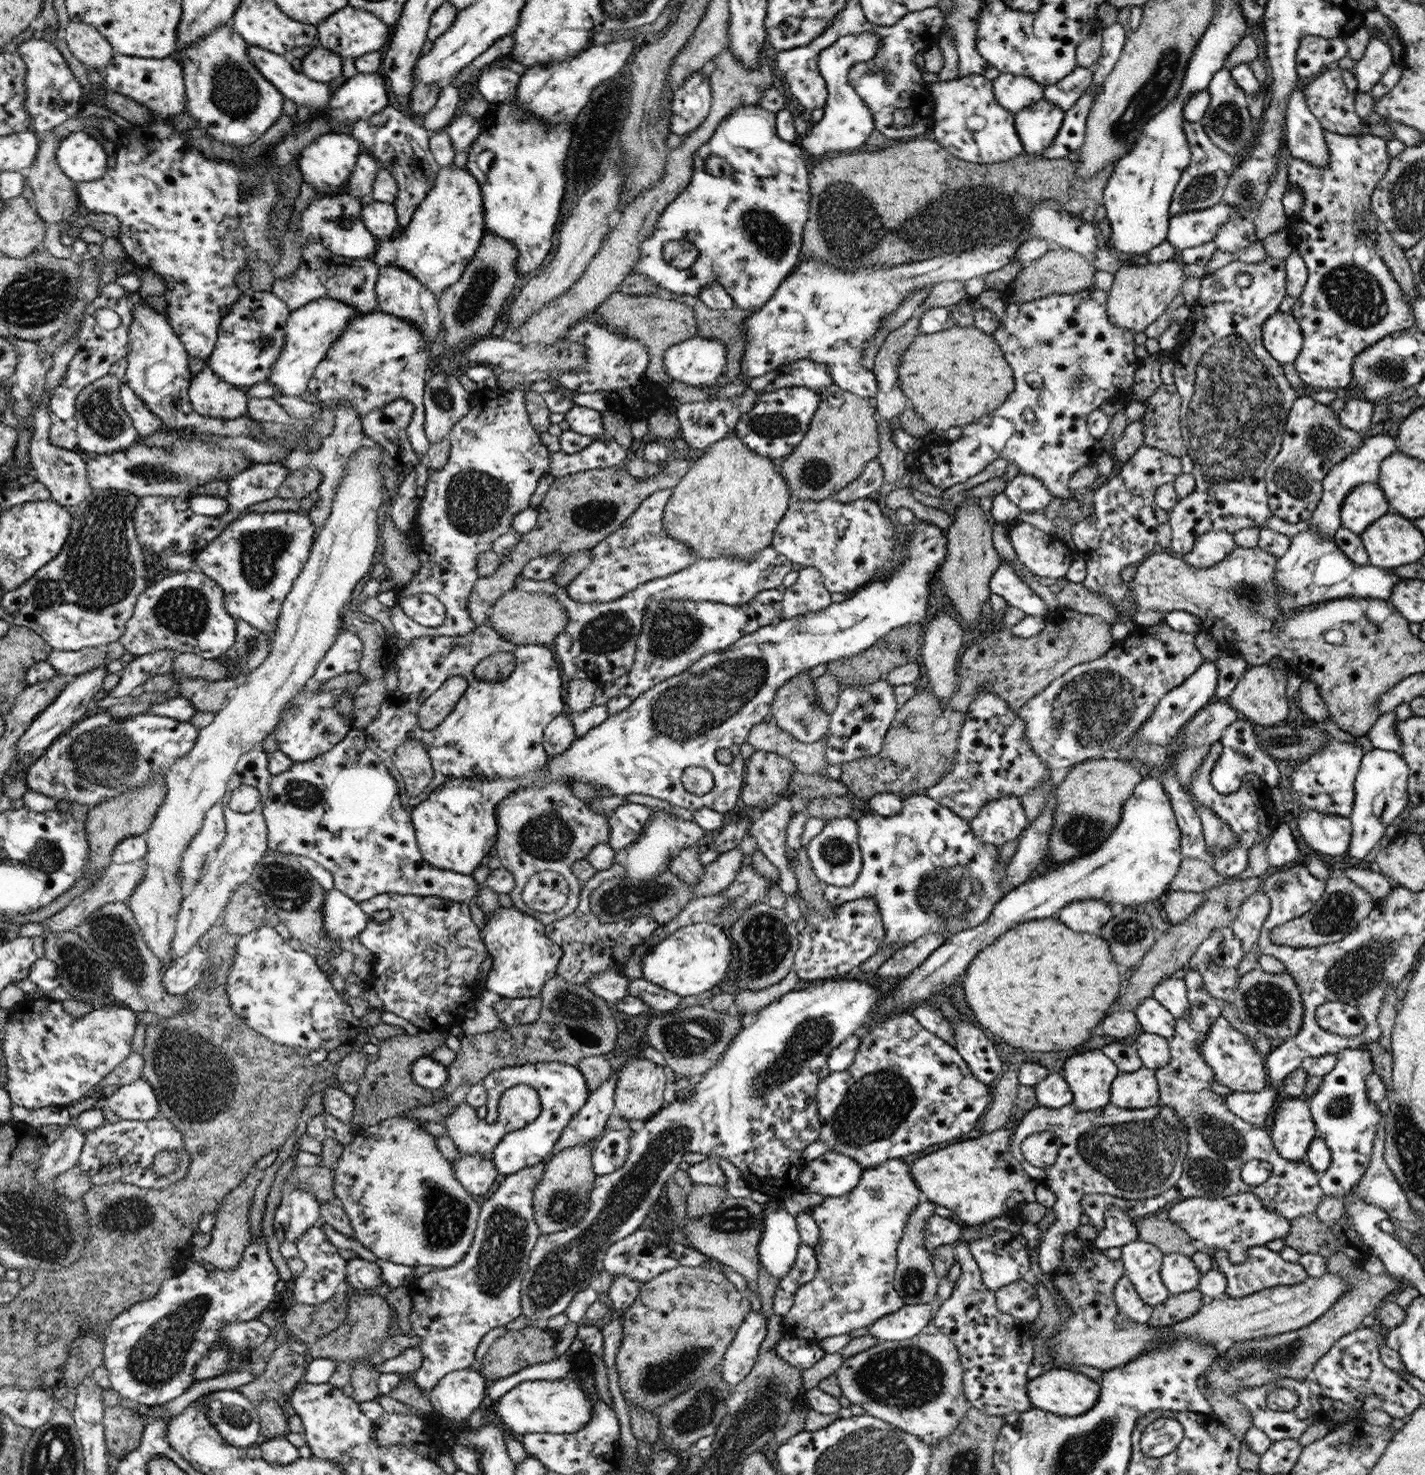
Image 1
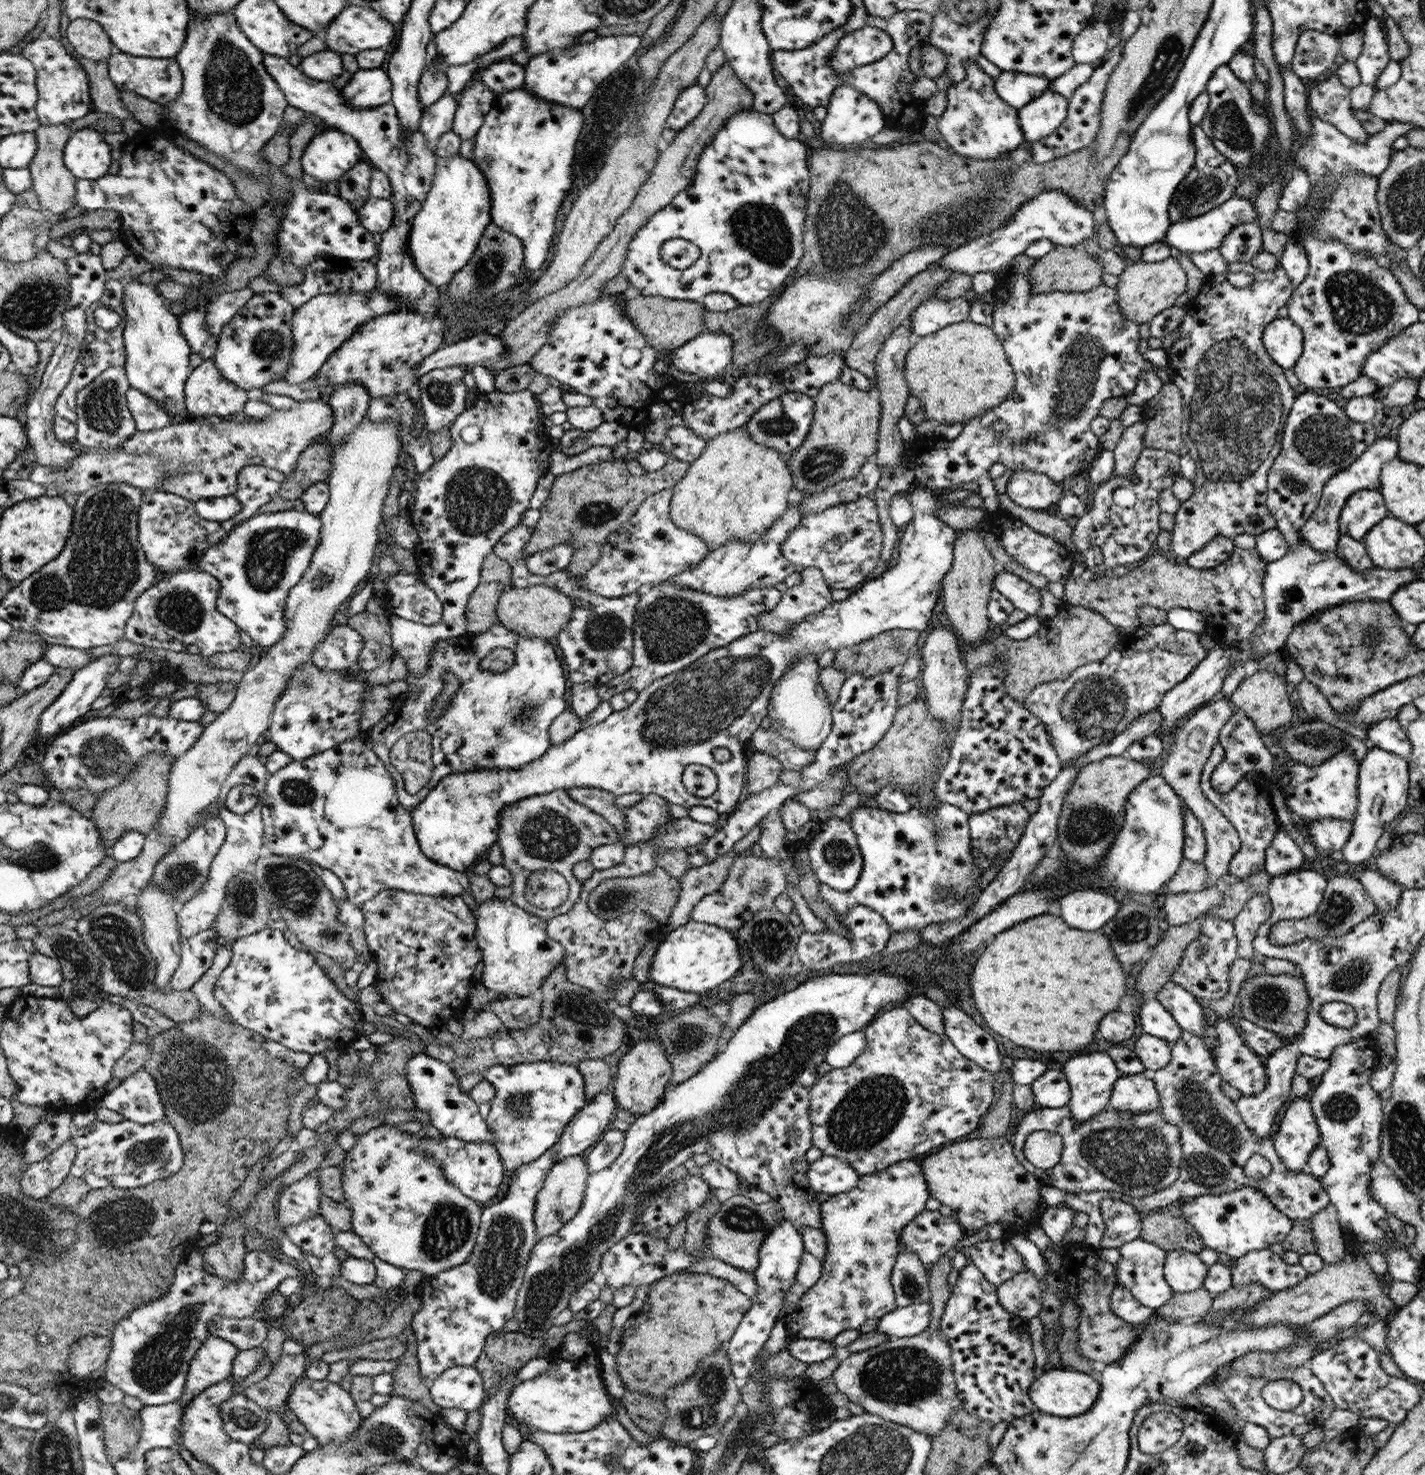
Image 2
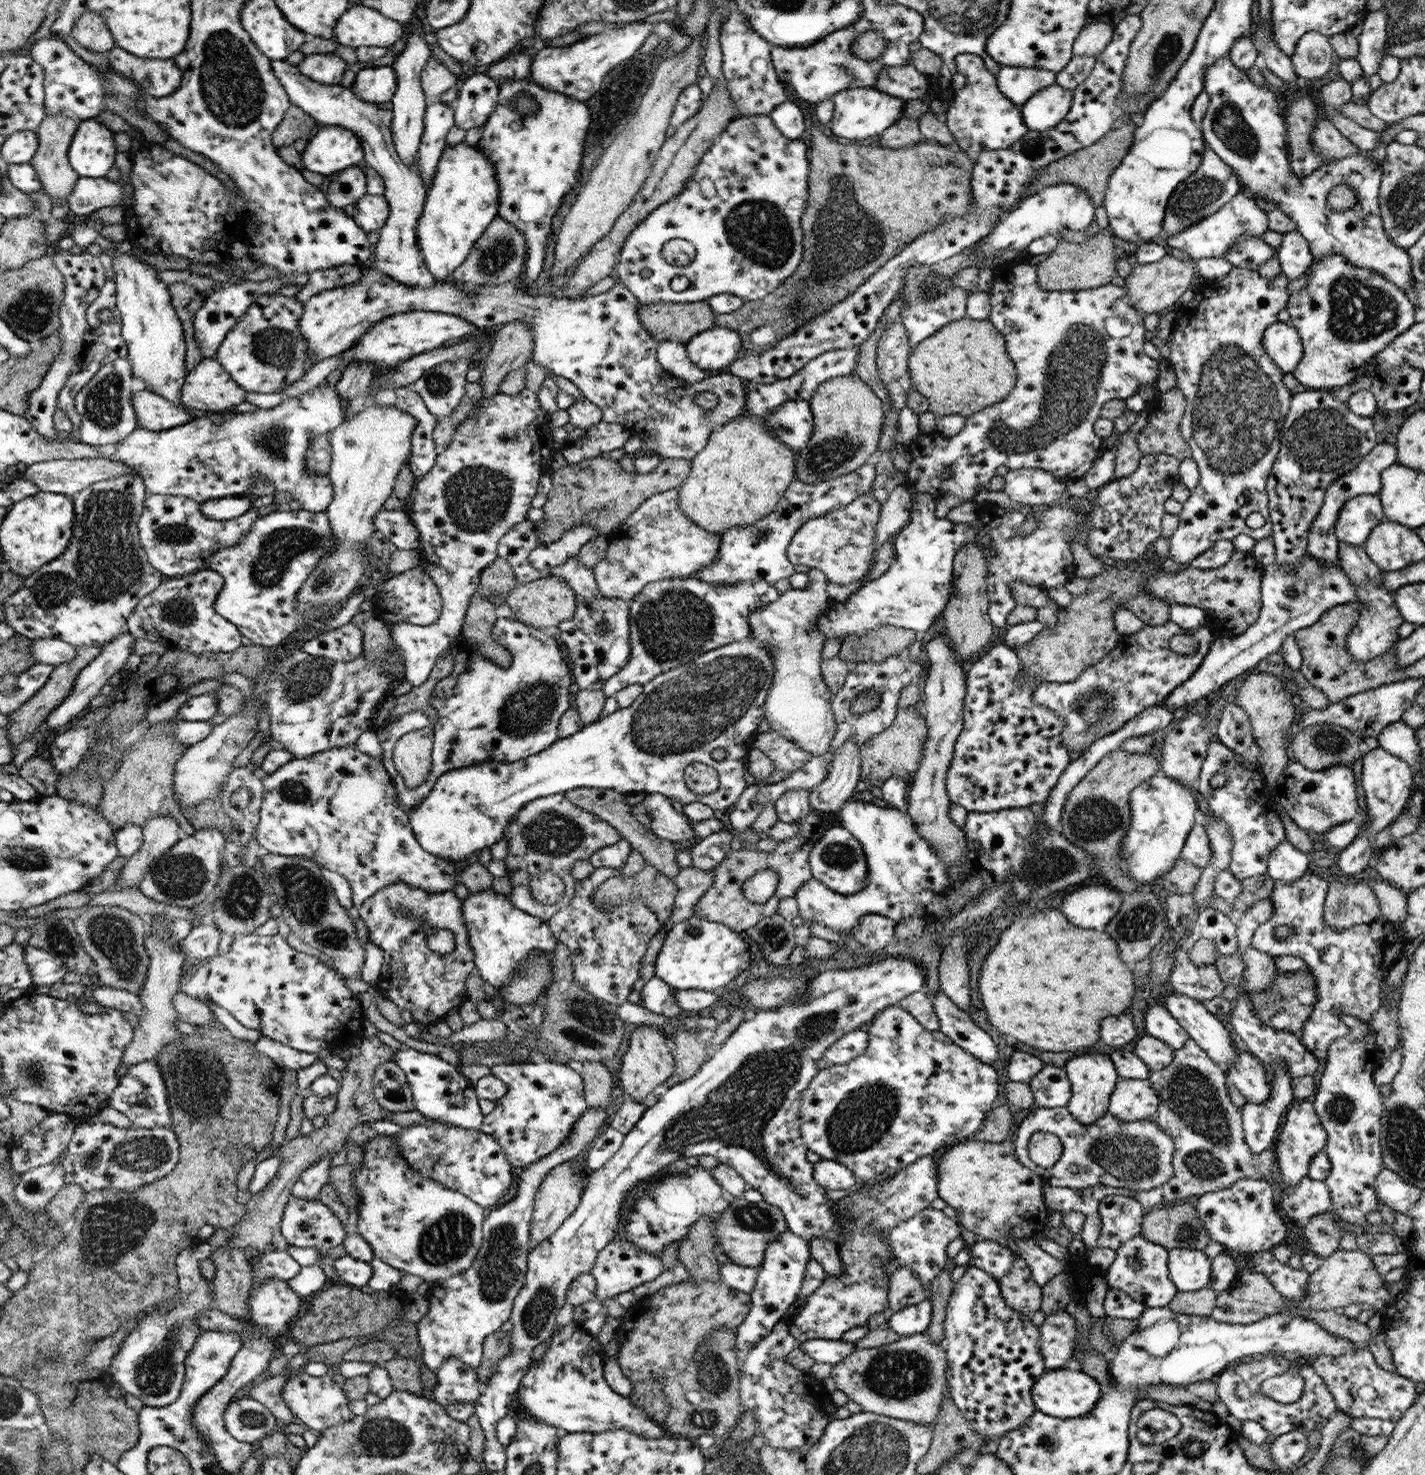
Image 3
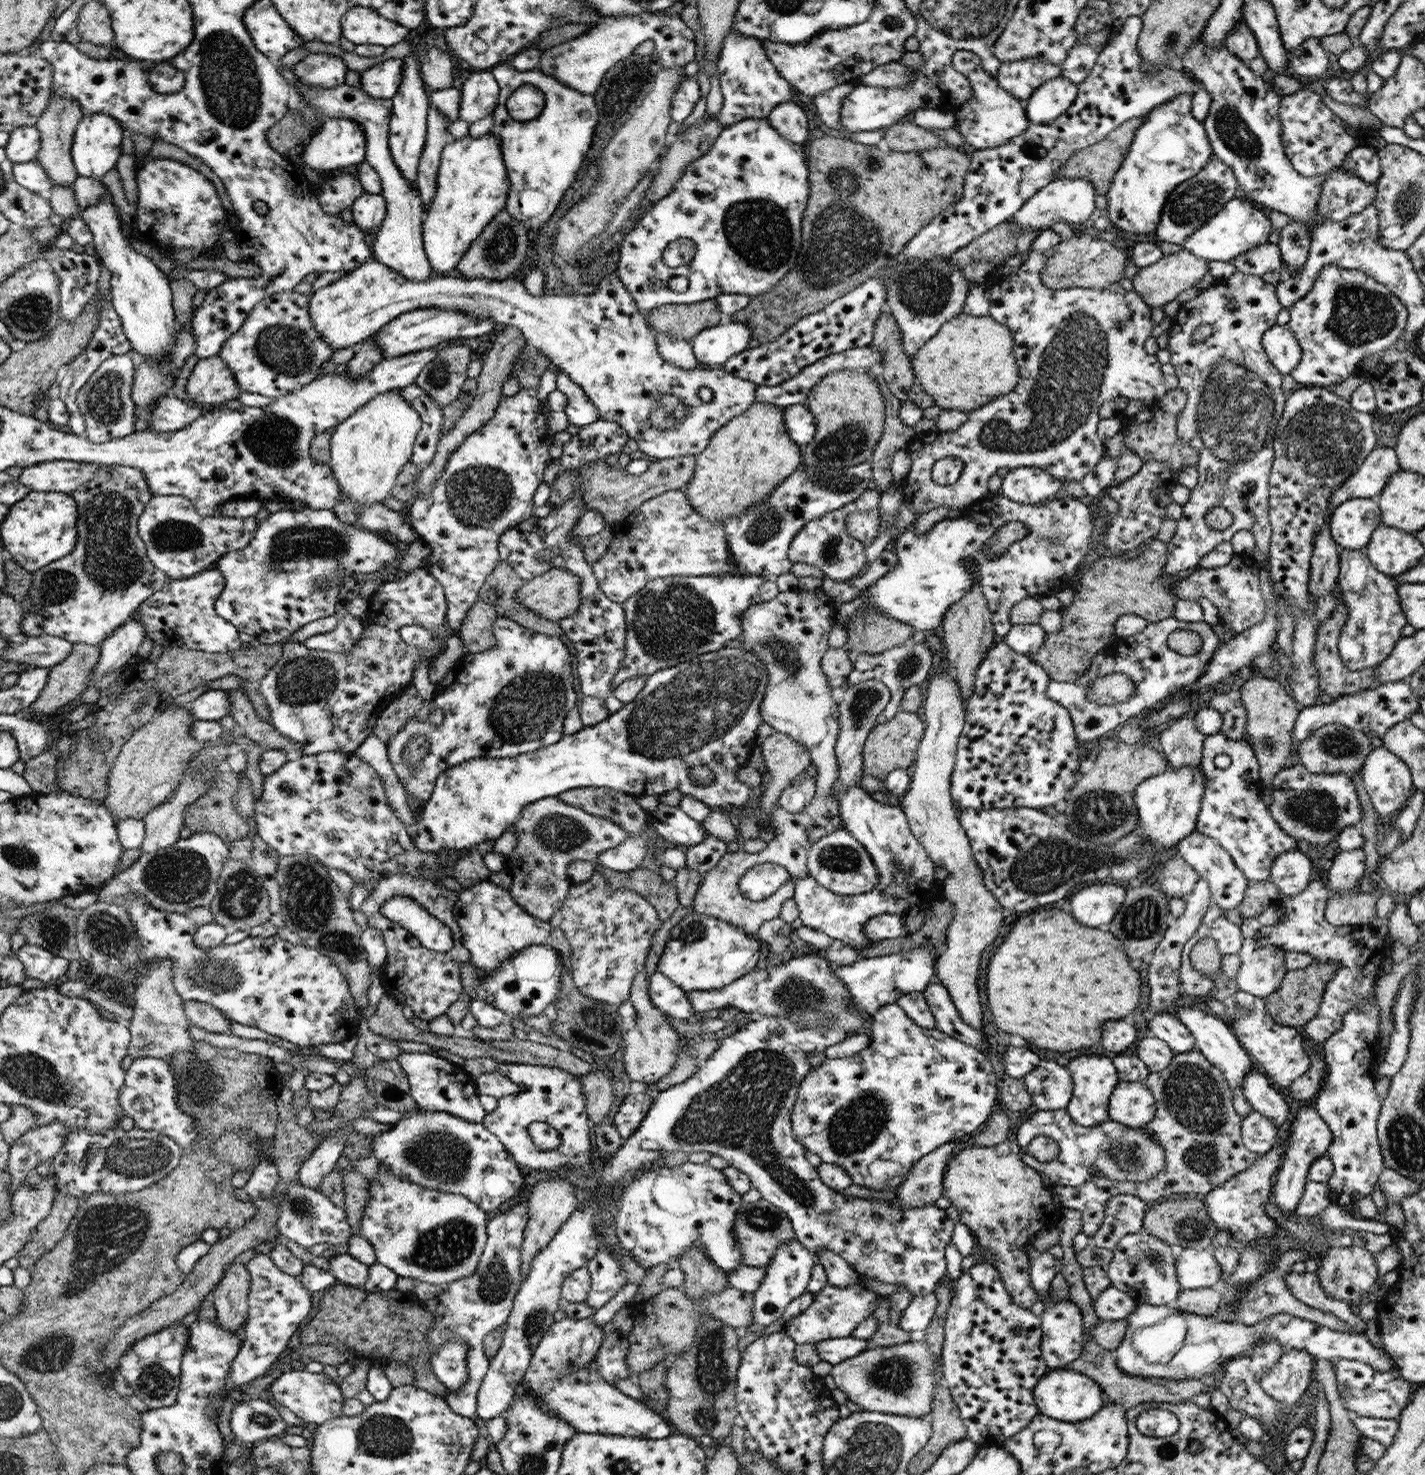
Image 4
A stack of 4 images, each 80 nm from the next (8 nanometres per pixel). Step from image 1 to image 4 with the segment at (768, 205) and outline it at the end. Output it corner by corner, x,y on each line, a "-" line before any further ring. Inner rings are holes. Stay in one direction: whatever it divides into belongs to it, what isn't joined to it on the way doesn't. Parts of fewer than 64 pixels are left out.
750,118
738,122
725,128
711,150
689,164
671,193
648,209
634,230
619,240
620,258
616,263
618,277
636,298
640,312
649,326
649,312
662,305
694,304
715,299
724,293
750,297
762,295
779,284
798,260
806,202
808,164
802,145
782,138
768,119
-
677,238
689,238
698,248
695,257
688,264
675,268
664,262
663,252
-
675,276
685,276
688,279
689,287
686,291
675,292
668,287
668,282

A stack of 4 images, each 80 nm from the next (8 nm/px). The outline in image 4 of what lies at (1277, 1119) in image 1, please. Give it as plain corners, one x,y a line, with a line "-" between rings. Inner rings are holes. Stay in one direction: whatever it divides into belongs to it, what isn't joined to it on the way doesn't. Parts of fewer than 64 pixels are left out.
1302,1106
1296,1112
1296,1118
1292,1120
1290,1132
1287,1136
1287,1147
1281,1162
1282,1166
1277,1172
1276,1184
1274,1184
1274,1191
1272,1191
1272,1196
1274,1196
1276,1204
1278,1204
1278,1208
1282,1210
1282,1214
1286,1218
1297,1220
1295,1208
1308,1182
1307,1176
1310,1166
1318,1157
1326,1155
1332,1139
1332,1132
1330,1132
1328,1125
1322,1120
1320,1115
1317,1114
1314,1107

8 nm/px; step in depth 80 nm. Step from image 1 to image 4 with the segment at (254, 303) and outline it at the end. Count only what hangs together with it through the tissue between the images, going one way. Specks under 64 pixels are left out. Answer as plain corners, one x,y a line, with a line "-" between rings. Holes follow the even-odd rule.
293,290
271,294
263,298
248,313
242,328
239,328
223,344
223,351
217,356
228,364
235,373
242,392
253,392
277,399
285,394
301,389
316,380
322,366
326,366
334,354
333,348
323,341
311,321
310,298

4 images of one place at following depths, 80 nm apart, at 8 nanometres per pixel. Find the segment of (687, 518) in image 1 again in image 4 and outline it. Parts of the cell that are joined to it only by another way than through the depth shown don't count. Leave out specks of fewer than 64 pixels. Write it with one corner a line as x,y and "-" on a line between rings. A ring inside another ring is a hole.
755,402
740,416
732,418
722,429
718,430
711,438
710,444
702,453
695,455
694,476
690,484
684,487
691,505
703,514
710,522
722,522
725,524
731,516
745,512
753,504
759,504
769,498
769,494
775,492
780,484
797,468
802,461
802,446
792,442
790,435
784,426
785,407
765,402

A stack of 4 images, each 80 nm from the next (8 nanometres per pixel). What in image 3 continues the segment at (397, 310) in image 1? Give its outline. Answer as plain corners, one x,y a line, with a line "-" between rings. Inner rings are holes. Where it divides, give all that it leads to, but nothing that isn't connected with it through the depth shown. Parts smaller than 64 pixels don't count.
285,59
272,61
272,67
275,70
275,74
279,76
280,83
286,88
292,103
295,103
297,108
312,117
317,124
320,126
338,125
355,132
364,151
362,164
377,170
378,174
384,179
387,185
384,196
390,203
391,213
387,219
387,225
380,230
380,238
373,247
371,263
379,267
379,270
382,270
384,274
391,275
396,282
404,283
404,286
432,286
436,280
431,271
427,269
427,263
422,255
418,239
419,222
423,218
427,200
427,183
423,181
418,158
410,166
399,158
399,154
396,151
393,129
394,104
392,102
364,102
355,92
352,92
349,88
344,88
342,85
326,85
315,82
314,79
307,78
307,75
302,74
298,66
287,63

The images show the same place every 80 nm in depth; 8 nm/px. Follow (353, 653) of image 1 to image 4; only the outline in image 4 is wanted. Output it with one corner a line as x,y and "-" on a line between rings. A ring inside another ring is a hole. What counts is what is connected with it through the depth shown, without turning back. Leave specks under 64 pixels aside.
341,611
335,615
339,619
335,630
310,636
303,644
314,650
327,650
328,652
352,650
353,644
360,641
360,637
362,637
363,624
358,617

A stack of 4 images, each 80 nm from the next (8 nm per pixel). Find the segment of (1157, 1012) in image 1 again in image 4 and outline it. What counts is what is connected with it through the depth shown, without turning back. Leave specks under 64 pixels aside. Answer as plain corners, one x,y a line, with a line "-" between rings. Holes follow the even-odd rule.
1167,1012
1156,1013
1147,1023
1150,1032
1160,1040
1164,1040
1172,1053
1178,1054
1196,1049
1194,1036
1177,1016

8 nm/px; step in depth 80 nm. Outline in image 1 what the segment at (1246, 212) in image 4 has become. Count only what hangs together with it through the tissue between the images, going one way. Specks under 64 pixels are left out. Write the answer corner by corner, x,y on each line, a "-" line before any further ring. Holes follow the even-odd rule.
1219,202
1206,210
1171,216
1167,241
1178,250
1213,241
1220,226
1228,222
1234,214
1240,217
1236,207

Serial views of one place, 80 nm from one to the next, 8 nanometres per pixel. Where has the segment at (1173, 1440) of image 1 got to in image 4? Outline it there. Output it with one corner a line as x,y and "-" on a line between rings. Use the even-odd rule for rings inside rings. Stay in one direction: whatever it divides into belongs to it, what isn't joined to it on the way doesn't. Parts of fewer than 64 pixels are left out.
1148,1407
1137,1416
1137,1429
1144,1436
1169,1437
1179,1429
1179,1420
1166,1409

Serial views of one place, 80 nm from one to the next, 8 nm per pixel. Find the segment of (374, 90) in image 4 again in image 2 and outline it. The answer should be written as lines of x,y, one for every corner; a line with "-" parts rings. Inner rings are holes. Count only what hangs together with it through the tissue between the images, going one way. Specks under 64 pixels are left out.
384,67
361,70
351,75
350,82
344,86
344,99
356,109
378,109
391,103
394,96
392,80

